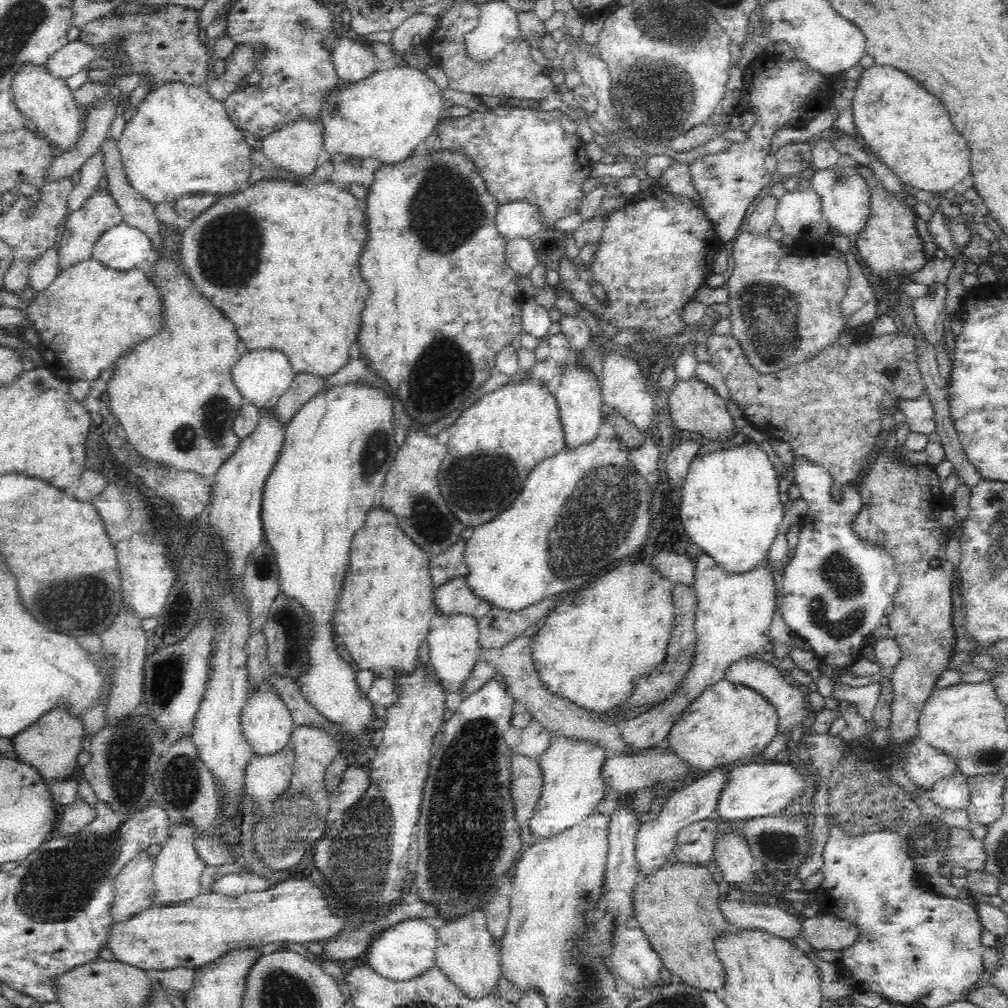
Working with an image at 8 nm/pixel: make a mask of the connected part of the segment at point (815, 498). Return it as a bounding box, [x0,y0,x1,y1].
[781,457,899,670]

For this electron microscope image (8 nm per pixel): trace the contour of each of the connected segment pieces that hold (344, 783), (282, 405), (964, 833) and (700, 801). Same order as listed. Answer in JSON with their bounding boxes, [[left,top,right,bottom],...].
[[330,763,370,812],[274,373,326,425],[944,828,985,870],[635,762,743,874]]

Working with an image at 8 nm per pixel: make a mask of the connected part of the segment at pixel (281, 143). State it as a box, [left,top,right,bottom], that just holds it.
[260,115,325,178]

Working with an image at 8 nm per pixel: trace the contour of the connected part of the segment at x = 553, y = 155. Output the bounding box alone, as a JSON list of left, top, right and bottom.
[438,103,592,229]

